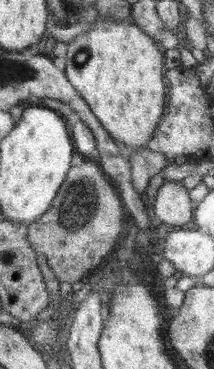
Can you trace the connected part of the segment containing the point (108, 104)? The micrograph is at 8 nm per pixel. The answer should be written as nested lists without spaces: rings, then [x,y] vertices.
[[[96,20],[89,32],[77,36],[68,44],[65,74],[81,98],[88,104],[93,115],[101,122],[103,129],[113,140],[123,142],[133,150],[146,148],[148,140],[157,131],[157,125],[165,114],[165,72],[162,47],[133,20],[117,22],[113,20]]]

